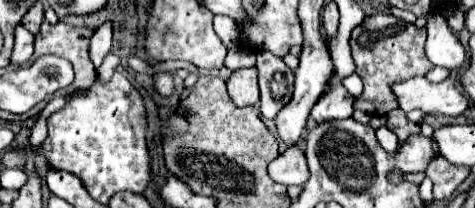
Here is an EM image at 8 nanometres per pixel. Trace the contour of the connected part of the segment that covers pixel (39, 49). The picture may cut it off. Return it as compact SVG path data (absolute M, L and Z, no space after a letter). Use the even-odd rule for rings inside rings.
M43 22L41 32L35 36L35 58L43 54L55 54L69 60L75 68L77 88L89 88L97 80L95 66L87 56L87 44L93 36L93 30L71 26L65 22L57 22L55 26Z

